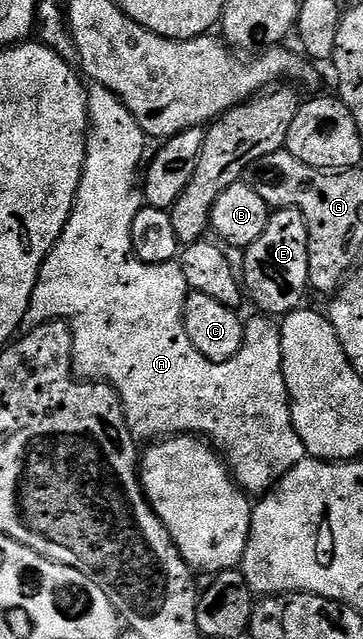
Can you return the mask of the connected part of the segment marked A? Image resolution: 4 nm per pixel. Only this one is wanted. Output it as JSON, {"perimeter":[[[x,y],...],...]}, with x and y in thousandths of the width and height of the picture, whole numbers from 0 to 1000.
{"perimeter":[[[262,131],[245,133],[240,142],[242,218],[237,219],[237,257],[226,263],[226,282],[215,288],[215,300],[204,313],[204,326],[193,332],[193,344],[105,426],[105,438],[94,444],[94,457],[83,463],[77,493],[66,496],[66,510],[85,513],[110,510],[121,504],[182,501],[187,509],[198,512],[198,584],[223,595],[292,598],[317,607],[331,621],[331,629],[342,635],[342,649],[366,685],[377,689],[394,689],[394,685],[449,689],[479,685],[488,679],[559,682],[590,700],[592,709],[623,725],[625,734],[650,750],[650,756],[661,759],[664,767],[686,776],[725,776],[843,717],[832,689],[821,685],[821,679],[810,673],[810,664],[802,660],[802,638],[793,628],[788,595],[780,593],[771,510],[738,495],[705,495],[716,498],[694,499],[686,496],[672,505],[672,543],[631,567],[567,563],[567,557],[556,557],[556,551],[545,551],[545,545],[534,545],[534,538],[523,538],[523,526],[512,526],[512,513],[507,512],[507,477],[523,455],[493,408],[435,413],[391,412],[366,399],[361,351],[366,351],[372,338],[380,336],[391,324],[391,304],[380,296],[380,268],[399,252],[397,222],[402,224],[402,211],[391,207],[380,188],[369,188],[369,182],[358,182],[358,175],[336,163],[336,156],[325,156],[325,150],[314,150],[314,144]]]}

